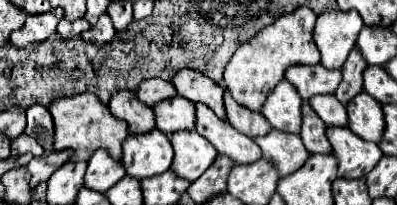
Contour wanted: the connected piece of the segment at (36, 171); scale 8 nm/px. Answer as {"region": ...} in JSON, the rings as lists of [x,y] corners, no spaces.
{"region":[[[61,150],[61,152],[45,152],[41,158],[33,158],[27,164],[27,170],[31,174],[31,188],[35,188],[39,182],[47,182],[49,176],[63,166],[71,158],[71,150]]]}

